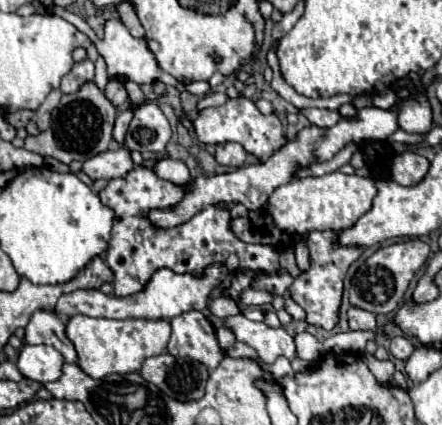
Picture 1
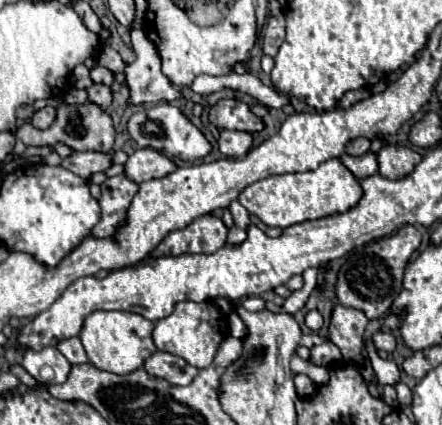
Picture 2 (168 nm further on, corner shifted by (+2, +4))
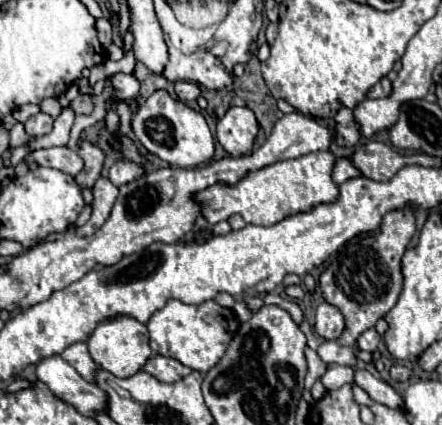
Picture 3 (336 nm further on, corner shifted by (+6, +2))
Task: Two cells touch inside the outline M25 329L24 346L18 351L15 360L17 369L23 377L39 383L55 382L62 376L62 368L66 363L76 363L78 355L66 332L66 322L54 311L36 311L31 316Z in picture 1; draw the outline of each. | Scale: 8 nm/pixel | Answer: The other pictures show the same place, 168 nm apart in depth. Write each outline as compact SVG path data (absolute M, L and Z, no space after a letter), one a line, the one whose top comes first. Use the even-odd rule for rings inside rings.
M36 311L25 329L24 342L50 345L63 355L66 363L76 363L78 355L66 332L66 322L54 311Z
M25 343L15 362L23 377L47 384L61 378L66 361L55 347Z

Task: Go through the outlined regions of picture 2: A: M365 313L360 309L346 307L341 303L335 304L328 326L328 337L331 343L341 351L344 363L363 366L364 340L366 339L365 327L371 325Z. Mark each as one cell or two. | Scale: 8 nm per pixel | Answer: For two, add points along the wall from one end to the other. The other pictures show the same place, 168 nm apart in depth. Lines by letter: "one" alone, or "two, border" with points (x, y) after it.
A: one

